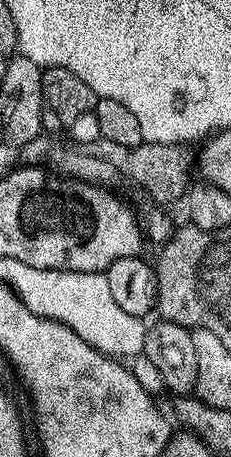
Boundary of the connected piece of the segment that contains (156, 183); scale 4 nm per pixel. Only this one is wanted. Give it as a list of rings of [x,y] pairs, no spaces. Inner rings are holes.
[[[97,138],[95,142],[84,144],[80,147],[81,153],[88,156],[96,156],[96,160],[108,160],[108,164],[112,164],[112,168],[116,168],[116,172],[123,179],[127,178],[130,182],[135,182],[140,189],[146,190],[146,194],[150,198],[155,198],[158,202],[174,202],[177,198],[185,199],[188,191],[192,185],[190,179],[190,170],[195,169],[196,158],[192,153],[190,155],[191,147],[183,144],[177,146],[176,144],[156,144],[155,142],[141,142],[139,146],[127,148],[125,144],[116,144],[107,138]]]

